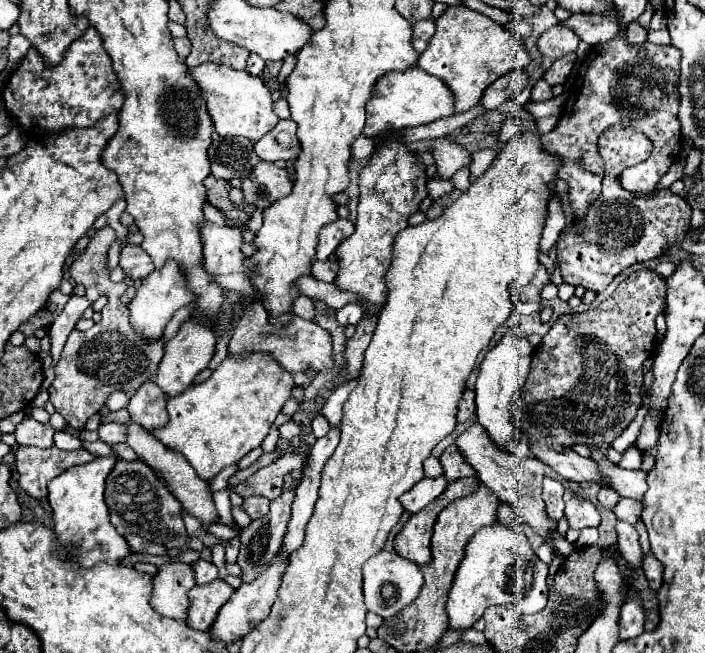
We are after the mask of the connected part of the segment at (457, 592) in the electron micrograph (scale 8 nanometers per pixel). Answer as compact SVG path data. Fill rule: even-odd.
M496 522L494 526L482 528L468 544L466 554L458 566L452 588L448 592L446 610L450 616L448 630L468 630L472 624L482 618L488 606L496 604L514 604L524 596L524 574L526 574L526 592L536 586L536 610L542 610L548 598L548 566L534 554L524 534L516 532L510 526Z

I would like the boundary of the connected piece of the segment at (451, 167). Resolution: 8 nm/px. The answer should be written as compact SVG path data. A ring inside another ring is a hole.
M446 136L434 140L432 154L434 154L436 166L438 166L438 176L436 176L438 180L440 178L450 178L456 170L470 164L470 152L466 148L458 146L456 142L452 142Z

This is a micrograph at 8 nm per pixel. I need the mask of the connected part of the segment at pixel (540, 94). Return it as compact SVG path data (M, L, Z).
M538 80L536 84L534 84L534 88L532 88L532 98L534 100L542 100L546 96L546 100L550 100L552 98L552 88L550 88L550 84L546 84L544 80Z

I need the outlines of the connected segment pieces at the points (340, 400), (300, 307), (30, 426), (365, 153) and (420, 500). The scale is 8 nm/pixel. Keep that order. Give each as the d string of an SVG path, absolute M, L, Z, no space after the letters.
M358 378L340 385L338 390L336 390L328 400L326 400L322 412L324 412L324 416L328 418L328 422L330 422L334 428L340 428L340 420L342 420L342 404L346 402L348 394L353 391L357 384Z
M298 296L294 300L294 306L292 308L294 308L294 314L300 316L300 318L304 318L304 320L314 320L314 316L316 316L314 302L308 296Z
M24 418L18 426L16 426L16 442L24 444L24 446L38 446L38 448L50 448L54 446L52 440L54 428L50 424L40 424L34 418Z
M360 136L354 144L352 144L352 156L354 158L368 158L372 152L374 152L374 148L376 148L376 138L366 138L366 136Z
M446 476L438 478L422 478L418 484L414 484L406 494L400 496L400 504L410 512L416 514L424 506L428 506L432 500L436 500L448 486Z

